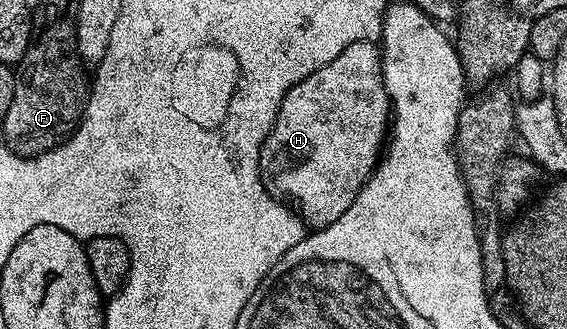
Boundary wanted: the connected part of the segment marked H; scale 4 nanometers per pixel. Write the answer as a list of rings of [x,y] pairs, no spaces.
[[[362,40],[345,46],[333,62],[285,94],[259,155],[263,184],[272,196],[286,201],[308,229],[337,222],[375,171],[391,119],[380,45]]]

